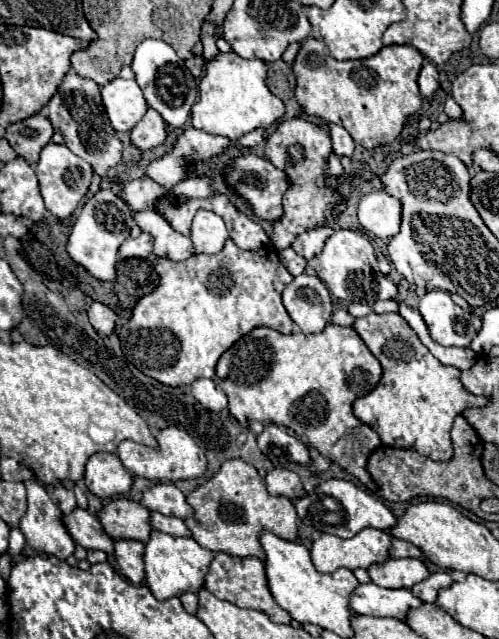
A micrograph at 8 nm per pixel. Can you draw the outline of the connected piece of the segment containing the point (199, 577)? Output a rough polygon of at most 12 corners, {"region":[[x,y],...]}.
{"region":[[152,531],[146,581],[158,601],[198,593],[214,553]]}

